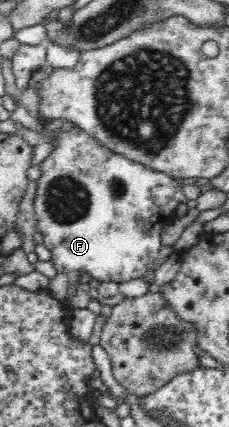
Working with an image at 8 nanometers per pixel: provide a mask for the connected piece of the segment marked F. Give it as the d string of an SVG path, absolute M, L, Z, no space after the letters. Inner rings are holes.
M67 127L63 133L59 133L52 138L55 149L41 163L42 175L39 177L36 185L33 205L38 231L43 235L44 244L52 251L54 267L58 273L69 273L69 271L87 273L89 277L92 277L93 283L103 281L126 282L142 277L152 267L153 261L162 247L160 240L162 227L174 221L177 203L185 200L180 189L181 185L166 173L147 169L140 163L131 161L118 153L108 150L104 146L99 145L95 138L85 134L83 131L79 131L79 129Z

